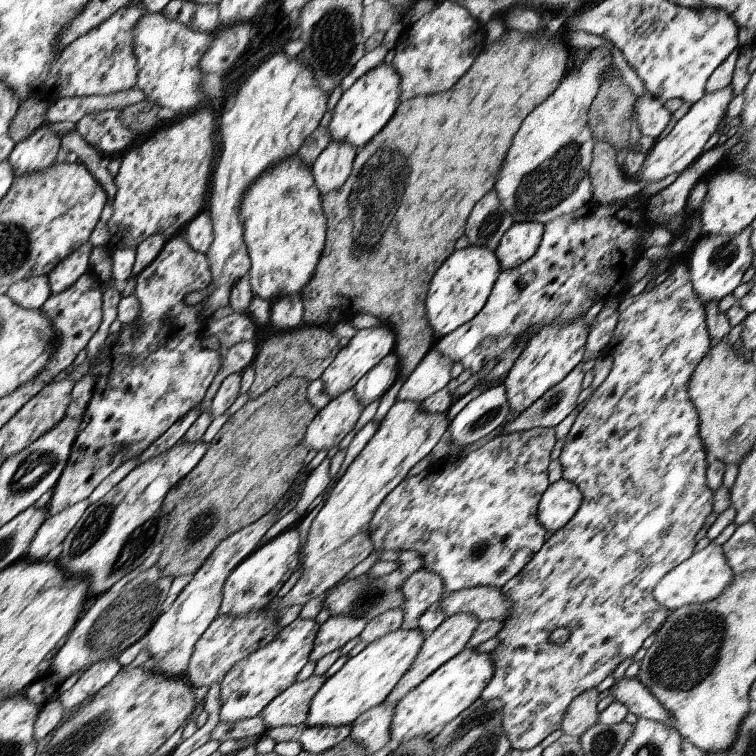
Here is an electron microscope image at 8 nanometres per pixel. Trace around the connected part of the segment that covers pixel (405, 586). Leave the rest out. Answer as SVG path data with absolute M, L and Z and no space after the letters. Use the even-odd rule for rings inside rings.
M420 567L409 577L404 579L400 587L404 597L403 620L406 622L416 620L422 616L427 608L440 600L445 593L444 583L441 576L435 572Z

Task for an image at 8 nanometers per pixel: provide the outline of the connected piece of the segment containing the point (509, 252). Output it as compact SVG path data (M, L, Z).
M513 222L495 248L501 270L513 269L536 254L545 225L540 222Z

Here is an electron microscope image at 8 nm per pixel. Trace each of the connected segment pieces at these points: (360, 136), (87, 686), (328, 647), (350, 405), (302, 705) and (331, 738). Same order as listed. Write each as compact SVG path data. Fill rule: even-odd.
M380 63L362 75L341 96L334 108L329 123L332 140L351 144L360 150L373 136L376 136L384 125L392 118L400 104L401 78L392 64Z
M118 659L101 660L89 666L76 683L61 694L60 700L65 712L79 705L84 699L95 695L106 686L121 669Z
M347 614L330 616L316 633L309 660L320 660L324 655L338 650L352 638L356 638L367 625L367 618Z
M353 388L331 399L307 426L306 446L317 452L336 446L354 428L363 409Z
M313 673L307 680L296 681L276 696L260 714L268 730L284 724L304 726L311 700L327 678L328 676Z
M352 725L339 727L303 727L298 736L304 751L321 753L342 742L351 734Z

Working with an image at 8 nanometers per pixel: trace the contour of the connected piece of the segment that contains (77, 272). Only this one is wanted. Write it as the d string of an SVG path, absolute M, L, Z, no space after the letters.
M88 240L80 248L61 260L47 275L51 294L61 293L70 288L86 271L89 271L89 258L93 244Z

